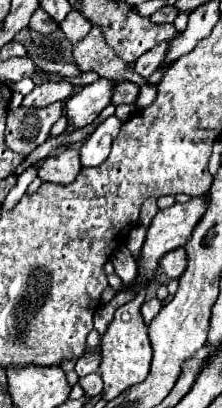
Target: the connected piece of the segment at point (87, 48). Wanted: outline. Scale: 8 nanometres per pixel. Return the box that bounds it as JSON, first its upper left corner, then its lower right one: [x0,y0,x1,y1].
[73,28,149,86]

